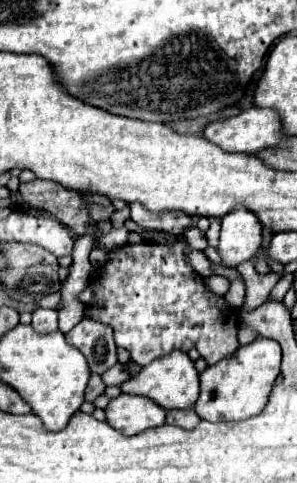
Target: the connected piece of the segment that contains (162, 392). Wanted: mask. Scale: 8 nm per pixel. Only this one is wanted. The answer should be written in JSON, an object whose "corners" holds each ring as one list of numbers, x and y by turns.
{"corners":[[172,352,168,356,152,360,148,366,144,366,140,370,138,376,130,378,120,388,122,388,122,392,128,392,128,394,146,396,166,410,188,408,188,406,194,406,198,400,198,372,186,352]]}

